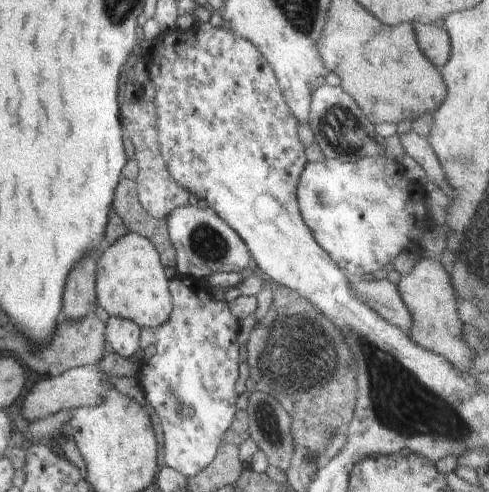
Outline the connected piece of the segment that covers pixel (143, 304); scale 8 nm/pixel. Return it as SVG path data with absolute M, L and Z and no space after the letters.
M127 232L105 248L97 262L95 292L98 304L110 317L132 320L140 328L156 328L168 320L172 310L168 282L158 250L140 234Z

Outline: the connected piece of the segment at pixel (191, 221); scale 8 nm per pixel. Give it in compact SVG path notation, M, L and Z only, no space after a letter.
M198 205L178 206L166 217L170 240L176 250L176 266L182 276L201 279L216 273L239 273L251 262L245 242L212 208Z

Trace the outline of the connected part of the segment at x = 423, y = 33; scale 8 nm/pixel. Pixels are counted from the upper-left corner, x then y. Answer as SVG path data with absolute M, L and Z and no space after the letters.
M432 22L426 26L416 26L414 32L426 58L430 58L434 66L442 68L450 56L450 38L448 38L446 28L440 22Z

